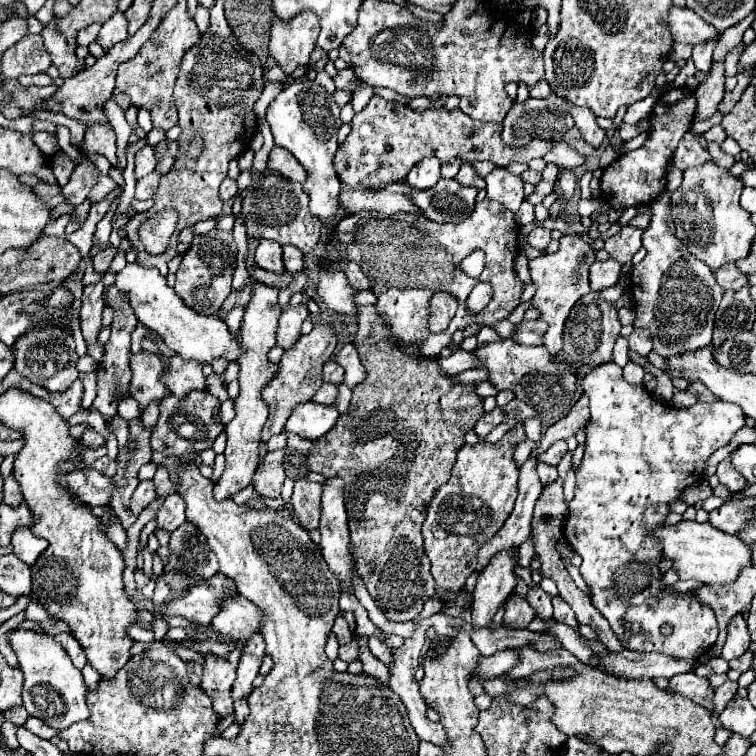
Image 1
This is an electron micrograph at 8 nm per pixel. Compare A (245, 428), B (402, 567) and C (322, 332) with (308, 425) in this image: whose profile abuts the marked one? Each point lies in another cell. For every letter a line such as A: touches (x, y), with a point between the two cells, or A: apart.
A: apart
B: touches (330, 430)
C: touches (293, 411)

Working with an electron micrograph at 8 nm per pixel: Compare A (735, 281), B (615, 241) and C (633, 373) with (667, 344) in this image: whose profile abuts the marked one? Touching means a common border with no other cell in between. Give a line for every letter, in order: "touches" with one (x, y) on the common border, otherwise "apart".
A: touches (717, 281)
B: touches (641, 238)
C: apart

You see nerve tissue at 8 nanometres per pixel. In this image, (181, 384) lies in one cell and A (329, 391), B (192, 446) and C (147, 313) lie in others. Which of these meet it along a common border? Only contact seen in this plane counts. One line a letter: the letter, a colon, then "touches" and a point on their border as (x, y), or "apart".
A: apart
B: touches (186, 394)
C: touches (188, 360)

